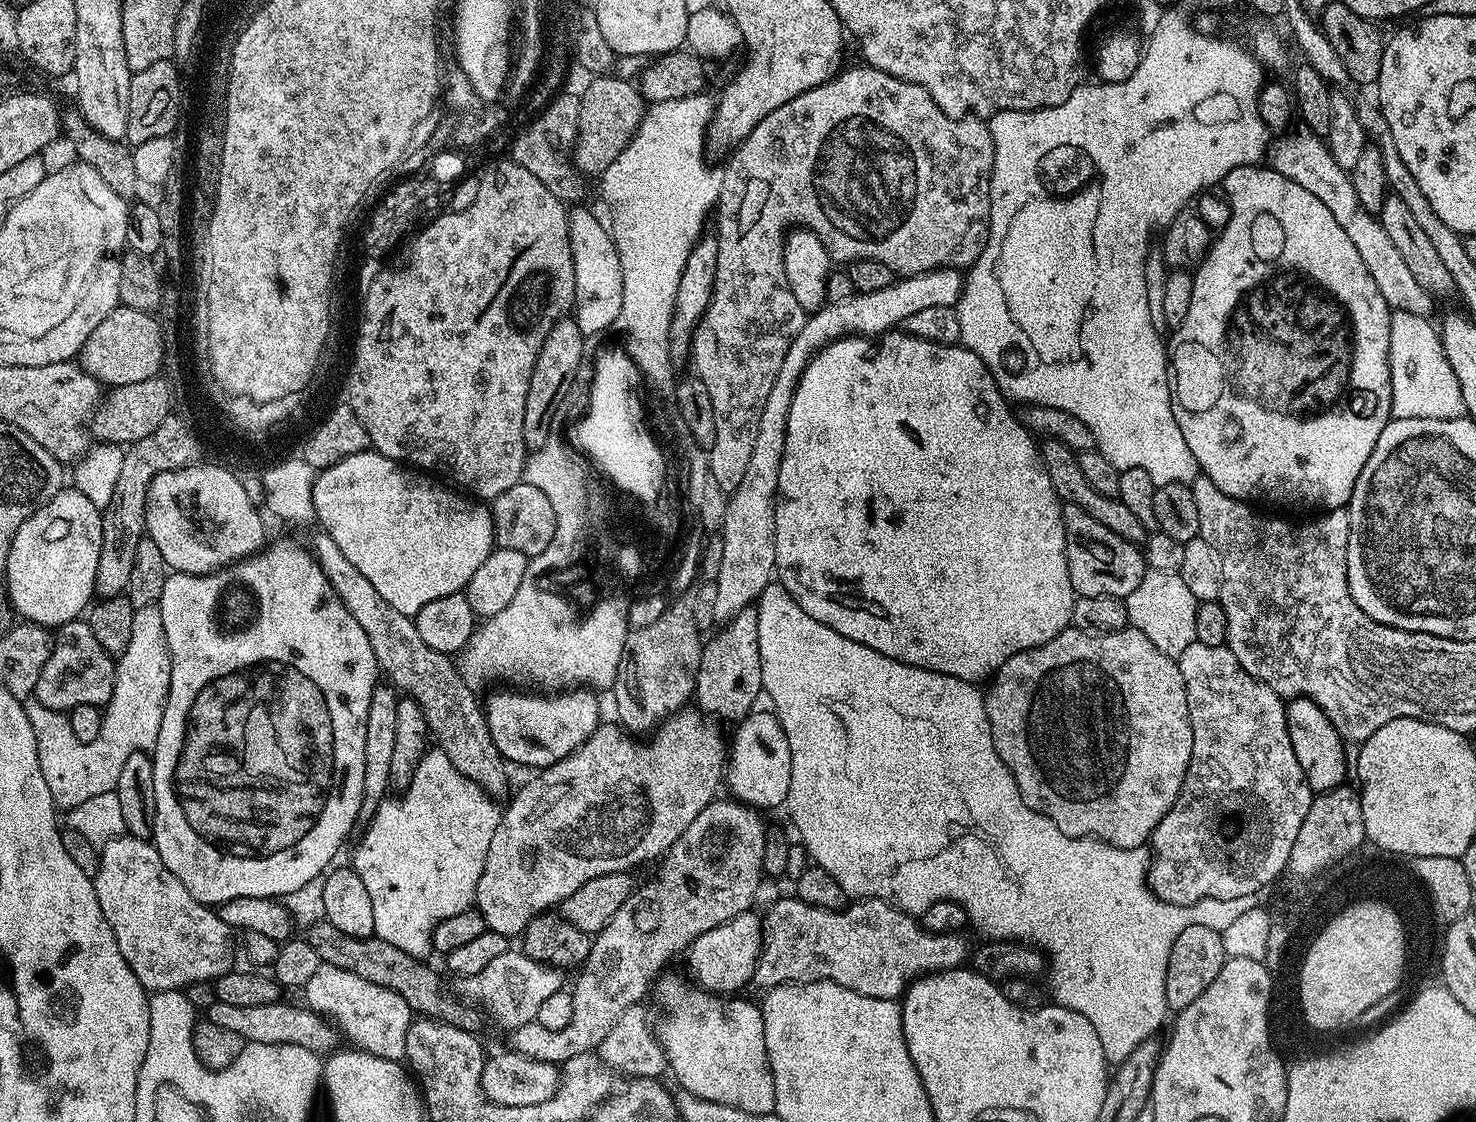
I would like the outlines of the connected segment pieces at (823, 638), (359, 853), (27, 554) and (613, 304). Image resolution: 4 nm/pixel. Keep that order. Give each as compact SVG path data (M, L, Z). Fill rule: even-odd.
M772 582L772 583L769 583L769 585L768 585L768 587L767 587L767 588L765 588L765 589L764 589L764 591L763 591L763 592L761 592L761 593L760 593L760 595L759 595L759 597L758 597L758 605L759 605L759 604L760 604L760 609L758 609L758 610L756 610L756 609L755 609L755 612L754 612L754 615L755 615L755 618L756 618L756 621L757 621L757 622L758 622L758 650L759 650L759 651L760 651L760 665L761 665L761 666L762 666L762 682L763 682L763 683L764 683L764 686L763 686L763 691L764 691L764 692L765 692L765 693L766 693L766 696L769 696L769 698L770 698L770 699L772 699L772 705L770 705L770 708L771 708L771 711L772 711L772 712L773 712L773 713L774 713L774 714L775 714L775 715L776 715L776 716L777 716L777 718L778 718L778 719L780 719L780 725L781 725L781 726L782 726L782 730L783 730L783 731L784 731L784 733L785 733L785 734L786 734L786 742L790 742L790 794L789 794L789 795L788 795L788 799L787 799L787 801L786 801L786 809L787 809L787 808L788 808L788 812L789 812L789 814L790 814L790 815L792 815L792 824L793 824L793 826L794 826L794 827L796 827L796 828L797 828L797 830L798 830L798 831L800 831L800 836L798 836L798 840L799 840L799 843L801 843L801 844L803 844L803 845L804 845L804 851L805 851L805 852L807 852L807 853L808 853L808 855L809 855L809 857L810 857L810 860L811 860L811 863L812 863L812 864L813 864L813 865L815 865L815 867L817 867L817 868L821 868L821 869L822 869L822 870L826 870L826 874L830 874L830 875L831 875L831 876L832 876L832 877L834 877L834 882L838 882L838 886L842 886L842 890L846 890L846 894L847 894L847 895L848 895L848 897L850 897L850 898L855 898L855 899L856 899L856 900L885 900L885 901L886 901L886 902L887 902L887 904L893 904L893 905L894 905L894 906L895 906L895 907L896 907L896 908L901 908L901 910L902 910L902 911L903 911L903 912L908 912L908 913L909 913L909 914L910 914L910 915L912 915L912 916L915 916L915 917L917 917L917 918L918 918L918 917L920 917L920 916L921 916L921 915L922 915L922 914L923 914L923 913L924 913L924 912L925 912L925 911L926 911L926 910L930 910L930 906L931 906L931 905L932 905L932 904L933 904L933 903L934 903L934 902L938 902L938 901L939 901L939 900L949 900L949 901L950 901L950 902L959 902L959 903L960 903L960 904L961 904L961 906L963 906L963 908L964 908L964 909L965 909L965 910L966 910L966 914L967 914L967 915L968 915L968 919L969 919L969 921L971 921L971 923L972 923L972 924L973 924L973 925L975 925L975 924L977 924L977 926L978 926L978 927L980 927L980 928L981 928L981 930L982 930L982 931L984 931L984 932L985 932L985 934L986 934L986 935L988 935L988 936L992 936L992 937L988 937L988 938L995 938L995 939L996 939L996 940L997 940L997 941L1000 941L1000 942L1023 942L1023 943L1026 943L1026 944L1030 944L1030 945L1033 945L1033 946L1035 946L1035 947L1037 947L1037 948L1039 948L1039 949L1040 949L1040 951L1041 951L1041 952L1043 952L1043 953L1044 953L1044 955L1045 955L1045 957L1046 957L1046 960L1047 960L1047 964L1046 964L1046 977L1047 977L1047 976L1048 976L1048 984L1049 984L1049 986L1050 986L1050 987L1052 987L1052 996L1053 996L1053 998L1054 998L1054 999L1056 999L1056 1000L1053 1000L1053 1001L1055 1001L1055 1003L1056 1003L1056 1004L1057 1004L1057 1005L1059 1005L1059 1007L1061 1007L1061 1008L1065 1008L1065 1009L1066 1009L1066 1010L1074 1010L1074 1014L1082 1014L1082 1018L1086 1018L1086 1022L1090 1022L1090 1026L1094 1026L1094 1034L1098 1034L1098 1042L1102 1042L1102 1054L1103 1054L1103 1055L1104 1055L1104 1059L1105 1059L1105 1060L1107 1060L1107 1061L1108 1061L1108 1063L1109 1063L1109 1065L1112 1065L1112 1066L1118 1066L1118 1065L1119 1065L1119 1064L1120 1064L1120 1063L1121 1063L1121 1062L1123 1062L1123 1061L1124 1061L1124 1060L1125 1060L1125 1059L1126 1059L1126 1058L1130 1058L1130 1054L1134 1054L1134 1050L1138 1050L1138 1046L1139 1046L1139 1045L1140 1045L1140 1044L1141 1044L1141 1043L1142 1043L1142 1042L1146 1042L1146 1041L1147 1041L1147 1040L1150 1040L1150 1039L1153 1039L1153 1037L1155 1037L1155 1036L1156 1036L1156 1035L1157 1035L1157 1033L1156 1033L1156 1031L1158 1031L1158 1030L1159 1030L1159 1028L1160 1028L1160 1027L1162 1027L1162 1026L1163 1026L1163 1024L1164 1024L1164 1015L1166 1015L1166 1014L1167 1014L1167 1015L1169 1015L1169 1012L1170 1012L1170 1009L1169 1009L1169 1006L1168 1006L1168 1003L1167 1003L1167 1002L1166 1002L1166 966L1167 966L1167 965L1168 965L1168 963L1169 963L1169 962L1170 962L1170 949L1171 949L1171 948L1172 948L1172 947L1174 947L1174 938L1178 938L1178 934L1182 934L1182 930L1186 930L1186 926L1210 926L1210 930L1218 930L1218 931L1219 931L1219 932L1220 932L1220 933L1221 933L1221 932L1223 932L1223 931L1224 931L1224 930L1226 930L1226 928L1227 928L1227 926L1229 926L1229 925L1231 925L1231 924L1232 924L1232 923L1233 923L1233 921L1235 921L1235 920L1237 920L1237 919L1238 919L1238 918L1239 918L1239 917L1241 917L1241 915L1242 915L1242 914L1243 914L1243 913L1245 913L1245 912L1246 912L1246 910L1250 910L1250 909L1251 909L1251 908L1254 908L1254 907L1257 907L1257 904L1258 904L1258 900L1257 900L1257 897L1256 897L1256 896L1247 896L1247 897L1246 897L1246 898L1202 898L1202 899L1201 899L1201 900L1199 900L1199 901L1198 901L1198 902L1194 902L1194 903L1193 903L1193 904L1167 904L1167 902L1165 902L1165 900L1159 900L1159 899L1158 899L1158 898L1157 898L1157 897L1156 897L1156 895L1155 895L1155 894L1154 894L1154 893L1152 893L1152 890L1151 890L1151 888L1149 888L1149 887L1148 887L1148 866L1149 866L1149 863L1150 863L1150 852L1149 852L1149 849L1148 849L1148 848L1147 848L1147 847L1142 847L1142 848L1119 848L1119 847L1118 847L1118 846L1114 846L1114 845L1113 845L1113 844L1108 844L1108 843L1107 843L1107 842L1106 842L1106 841L1104 841L1104 840L1098 840L1098 839L1095 839L1095 838L1089 838L1089 837L1087 837L1087 836L1067 836L1067 835L1066 835L1066 834L1062 834L1062 830L1058 830L1058 826L1054 826L1054 822L1050 822L1050 818L1046 818L1046 817L1045 817L1045 816L1043 816L1043 815L1042 815L1042 814L1038 814L1038 813L1037 813L1037 812L1035 812L1035 811L1034 811L1034 809L1033 809L1033 808L1031 808L1031 807L1030 807L1030 806L1026 806L1026 802L1025 802L1025 801L1024 801L1024 799L1023 799L1023 798L1022 798L1022 794L1021 794L1021 793L1020 793L1020 791L1019 791L1019 790L1018 790L1018 786L1017 786L1017 785L1016 785L1016 783L1015 783L1015 782L1014 782L1014 778L1013 778L1013 777L1012 777L1012 775L1011 775L1011 774L1010 774L1010 770L1009 770L1009 769L1008 769L1008 768L1007 768L1007 767L1006 767L1006 765L1005 765L1005 764L1004 764L1004 763L1003 763L1003 762L1002 762L1002 758L1001 758L1001 757L1000 757L1000 755L999 755L999 754L998 754L998 750L997 750L997 749L996 749L996 747L995 747L995 746L994 746L994 742L993 742L993 741L992 741L992 731L991 731L991 730L990 730L990 722L989 722L989 721L988 721L988 715L987 715L987 714L986 714L986 706L985 706L985 705L984 705L984 698L985 698L985 693L984 693L984 692L983 692L983 691L981 691L981 692L979 692L979 690L978 690L978 689L976 689L976 688L979 688L979 687L977 687L977 685L976 685L976 684L975 684L975 683L973 683L973 681L971 681L971 680L959 680L959 679L958 679L958 678L954 678L954 677L953 677L953 676L947 676L947 675L946 675L946 674L942 674L942 673L941 673L941 672L932 672L932 671L931 671L931 670L929 670L929 669L928 669L928 668L919 668L919 667L918 667L918 666L914 666L914 665L913 665L913 664L904 664L904 663L902 663L902 662L901 662L901 660L895 660L895 659L894 659L894 658L890 658L890 657L889 657L889 656L887 656L887 655L886 655L886 654L882 654L882 653L881 653L881 652L879 652L879 651L878 651L878 650L874 650L874 649L873 649L873 648L871 648L871 647L870 647L870 646L862 646L862 642L854 642L854 641L853 641L853 640L851 640L851 639L850 639L850 638L846 638L846 637L845 637L845 636L843 636L843 635L842 635L842 634L838 634L838 630L834 630L834 629L833 629L833 628L831 628L831 627L830 627L830 626L826 626L826 625L825 625L825 624L823 624L823 623L822 623L822 622L818 622L818 621L817 621L817 620L815 620L815 619L814 619L814 618L810 618L810 614L806 614L806 610L802 610L802 606L801 606L801 605L800 605L800 603L798 603L798 601L797 601L797 600L796 600L796 599L795 599L795 598L794 598L794 597L792 597L792 595L790 595L790 593L788 593L788 592L787 592L787 590L785 590L785 589L784 589L784 586L783 586L783 584L781 584L781 583L779 583L779 582Z
M429 747L422 762L418 762L418 770L414 770L410 786L396 794L393 800L381 800L378 810L367 821L365 828L368 829L350 860L351 868L360 874L370 894L374 909L374 935L419 958L427 957L427 952L433 951L432 935L438 922L446 922L446 918L462 914L462 910L475 905L478 882L484 869L476 868L476 872L472 872L472 852L488 851L502 815L501 805L496 805L499 803L493 797L466 778L466 774L456 776L458 770L452 772L454 768L454 762L446 758L440 747ZM464 812L472 812L472 820L468 820ZM440 852L452 852L452 856L456 856L456 852L468 852L468 876L456 876L456 864L448 864L448 872L444 872L444 860L432 860L432 856L440 856Z
M75 486L61 488L50 502L46 502L14 534L8 547L6 591L15 615L33 624L43 624L52 630L77 619L93 603L96 592L96 571L100 565L100 547L104 541L104 518L101 509L86 498Z
M573 207L568 213L570 250L574 258L574 319L585 338L609 331L622 307L622 264L609 225L588 208Z

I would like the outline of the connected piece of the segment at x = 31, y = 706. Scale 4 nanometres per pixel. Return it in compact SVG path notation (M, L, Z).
M34 698L23 701L23 706L26 718L30 718L30 726L34 726L42 778L46 778L46 786L50 786L50 794L57 809L67 810L79 806L80 803L86 802L86 798L95 798L98 794L106 794L115 789L119 767L96 768L96 763L100 760L99 754L96 753L97 745L80 744L78 738L74 738L74 730L70 730L70 722L65 713L50 710Z

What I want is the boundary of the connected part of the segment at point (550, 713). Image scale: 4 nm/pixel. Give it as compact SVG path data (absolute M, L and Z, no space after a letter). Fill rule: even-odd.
M587 687L573 688L576 688L573 692L564 692L561 696L523 696L520 692L500 692L493 698L492 705L487 705L486 715L490 734L505 761L512 763L513 760L516 764L525 764L531 770L541 770L558 763L587 742L602 723L600 704L594 693L584 689Z

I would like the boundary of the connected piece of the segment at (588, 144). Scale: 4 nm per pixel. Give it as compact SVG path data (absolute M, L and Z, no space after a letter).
M605 74L589 81L588 89L580 96L580 132L570 155L581 176L599 178L636 136L646 113L646 101L632 80L621 80L615 74Z

